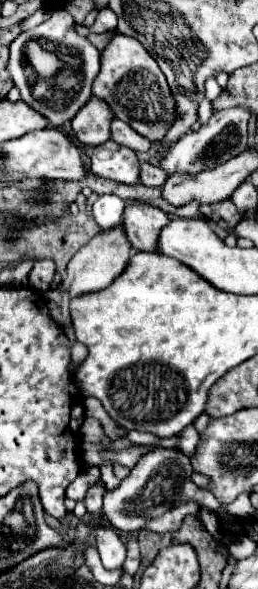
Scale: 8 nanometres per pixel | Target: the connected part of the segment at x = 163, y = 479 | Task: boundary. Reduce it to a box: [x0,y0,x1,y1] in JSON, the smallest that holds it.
[93,447,219,533]

